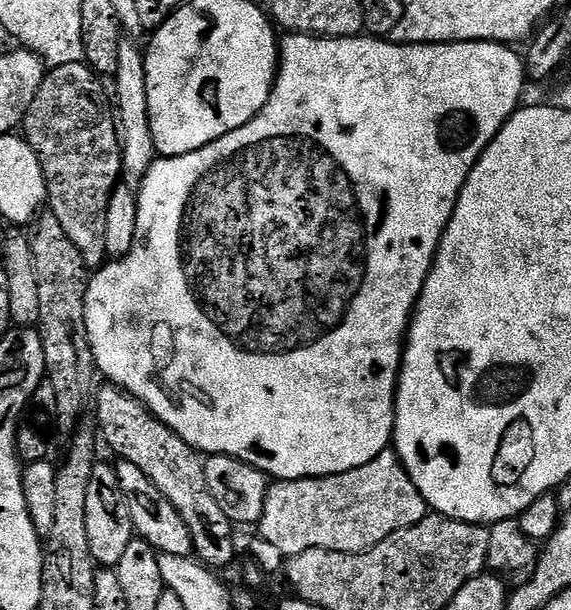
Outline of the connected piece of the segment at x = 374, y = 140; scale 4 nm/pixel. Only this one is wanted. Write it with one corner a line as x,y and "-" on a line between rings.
288,33
288,34
287,34
287,35
286,35
286,37
287,37
287,39
286,39
286,38
285,38
285,37
284,37
284,38
283,38
283,39
282,39
282,42
281,42
281,45
280,45
280,48
279,48
279,68
278,68
278,71
277,71
277,73
276,73
276,75
275,75
275,86
274,86
274,88
272,88
272,90
271,90
271,95
270,95
270,96
269,96
269,100
268,100
268,101
267,101
267,103
266,103
266,104
265,104
265,108
261,108
261,112
260,112
260,113
259,113
259,114
258,114
258,116
257,116
257,117
255,117
255,118
254,118
254,119
253,119
253,120
249,120
249,121
248,121
248,122
246,122
246,124
244,124
244,125
243,125
243,126
242,126
242,127
241,127
241,128
237,128
237,129
236,129
236,130
234,130
234,131
233,131
233,132
229,132
229,133
228,133
228,134
226,134
226,135
225,135
225,136
221,136
221,137
220,137
220,138
218,138
218,139
217,139
217,140
213,140
213,141
212,141
212,142
211,142
211,143
209,143
209,144
208,144
208,145
207,145
207,146
206,146
206,147
205,147
205,148
201,148
201,149
200,149
200,150
198,150
198,151
197,151
197,152
189,152
189,153
188,153
188,154
186,154
186,155
185,155
185,156
177,156
177,157
176,157
176,158
165,158
165,157
162,157
162,156
159,156
159,157
156,157
156,160
155,160
155,162
154,162
154,164
153,164
153,165
151,165
151,167
150,167
150,168
149,168
149,172
148,172
148,173
147,173
147,175
146,175
146,176
144,176
144,177
143,177
143,180
142,180
142,183
141,183
141,185
140,185
140,186
139,186
139,187
138,187
138,190
137,190
137,195
138,195
138,197
139,197
139,207
138,207
138,208
137,208
137,236
136,236
136,237
135,237
135,239
134,239
134,240
133,240
133,248
132,248
132,249
131,249
131,251
129,251
129,253
128,253
128,254
127,254
127,255
126,255
126,256
124,256
124,258
121,258
121,259
118,259
118,260
111,260
111,261
108,261
108,262
107,262
107,263
106,263
106,264
104,264
104,265
102,265
102,266
100,266
100,267
98,267
98,269
96,269
96,270
95,270
95,271
94,271
94,273
92,273
92,274
91,274
91,283
89,283
89,284
88,284
88,285
87,285
87,295
86,295
86,296
85,296
85,324
86,324
86,325
87,325
87,335
88,335
88,336
89,336
89,344
90,344
90,345
91,345
91,351
92,351
92,352
93,352
93,356
94,356
94,357
95,357
95,368
96,368
96,371
98,371
98,373
99,373
99,374
100,374
100,375
102,375
102,377
103,377
103,374
104,374
104,376
105,376
105,377
107,377
107,378
104,378
104,379
106,379
106,381
107,381
107,382
108,382
108,383
110,383
110,385
113,385
113,386
119,386
119,387
120,387
120,388
122,388
122,389
123,389
123,390
124,390
124,392
126,392
126,394
131,394
131,395
132,395
132,396
133,396
133,397
134,397
134,398
136,398
136,399
137,399
137,400
141,400
141,401
142,401
142,402
143,402
143,403
144,403
144,404
146,404
146,405
147,405
147,407
148,407
148,408
149,408
149,412
150,412
150,413
151,413
151,414
152,414
152,415
153,415
153,416
157,416
157,420
161,420
161,421
162,421
162,422
164,422
164,423
165,423
165,424
166,424
166,426
168,426
168,427
169,427
169,428
173,428
173,432
177,432
177,436
181,436
181,440
185,440
185,444
189,444
189,445
190,445
190,446
191,446
191,447
192,447
192,448
194,448
194,449
195,449
195,450
198,450
198,451
199,451
199,453
200,453
200,454
202,454
202,455
204,455
204,456
206,456
206,455
208,455
208,454
224,454
224,455
225,455
225,456
233,456
233,457
234,457
234,458
236,458
236,459
237,459
237,460
245,460
245,464
253,464
253,468
257,468
257,469
258,469
258,470
260,470
260,471
261,471
261,472
265,472
265,473
266,473
266,474
267,474
267,477
268,477
268,479
271,479
271,480
278,480
278,481
281,481
281,482
292,482
292,481
293,481
293,480
301,480
301,479
302,479
302,478
324,478
324,477
325,477
325,476
333,476
333,475
334,475
334,474
340,474
340,473
341,473
341,472
349,472
349,471
350,471
350,470
352,470
352,469
353,469
353,468
361,468
361,464
369,464
369,460
373,460
373,459
374,459
374,458
376,458
376,457
377,457
377,456
378,456
378,455
379,455
379,454
380,454
380,452
381,452
381,451
382,451
382,450
385,450
385,449
388,449
388,447
390,447
390,446
391,446
391,445
392,445
392,442
393,442
393,435
394,435
394,433
395,433
395,391
396,391
396,390
398,390
398,388
399,388
399,372
400,372
400,369
401,369
401,367
402,367
402,365
403,365
403,351
404,351
404,349
405,349
405,339
406,339
406,336
407,336
407,331
408,331
408,329
409,329
409,327
410,327
410,324
411,324
411,316
412,316
412,313
413,313
413,311
414,311
414,309
415,309
415,302
416,302
416,300
418,300
418,298
419,298
419,293
421,293
421,292
422,292
422,290
423,290
423,285
424,285
424,284
425,284
425,280
426,280
426,279
427,279
427,277
428,277
428,276
429,276
429,272
430,272
430,271
431,271
431,266
432,266
432,264
434,264
434,262
435,262
435,253
436,253
436,252
438,252
438,251
439,251
439,245
440,245
440,244
441,244
441,240
442,240
442,239
443,239
443,233
444,233
444,232
445,232
445,228
446,228
446,227
447,227
447,225
448,225
448,224
449,224
449,220
450,220
450,219
451,219
451,217
452,217
452,216
453,216
453,212
454,212
454,211
455,211
455,209
456,209
456,208
457,208
457,200
458,200
458,199
459,199
459,197
460,197
460,196
461,196
461,188
465,188
465,180
466,180
466,179
467,179
467,177
468,177
468,176
469,176
469,172
473,172
473,168
474,168
474,167
475,167
475,165
476,165
476,164
477,164
477,160
478,160
478,159
479,159
479,158
480,158
480,156
481,156
481,155
482,155
482,154
483,154
483,153
484,153
484,152
485,152
485,148
486,148
486,147
487,147
487,146
488,146
488,145
489,145
489,144
490,144
490,142
491,142
491,141
493,141
493,139
495,139
495,137
496,137
496,136
497,136
497,132
501,132
501,128
502,128
502,127
503,127
503,126
504,126
504,124
505,124
505,123
506,123
506,122
507,122
507,121
509,121
509,120
510,120
510,119
511,119
511,117
513,117
513,115
514,115
514,114
515,114
515,111
516,111
516,110
518,110
518,109
520,109
520,106
521,106
521,103
522,103
522,102
523,102
523,101
524,101
524,99
523,99
523,100
522,100
522,98
523,98
523,82
524,82
524,83
525,83
525,62
524,62
524,59
523,59
523,58
522,58
522,57
521,57
521,54
520,54
520,51
519,51
519,54
518,54
518,52
517,52
517,51
515,51
515,50
518,50
518,49
515,49
515,48
512,48
512,47
511,47
511,46
510,46
510,45
507,45
507,44
504,44
504,43
501,43
501,42
438,42
438,43
437,43
437,44
409,44
409,45
408,45
408,46
403,46
403,45
402,45
402,44
401,44
401,43
399,43
399,42
393,42
393,41
390,41
390,40
384,40
384,39
381,39
381,38
373,38
373,37
370,37
370,36
360,36
360,37
357,37
357,38
320,38
320,37
318,37
318,36
316,36
316,35
314,35
314,34
293,34
293,33

